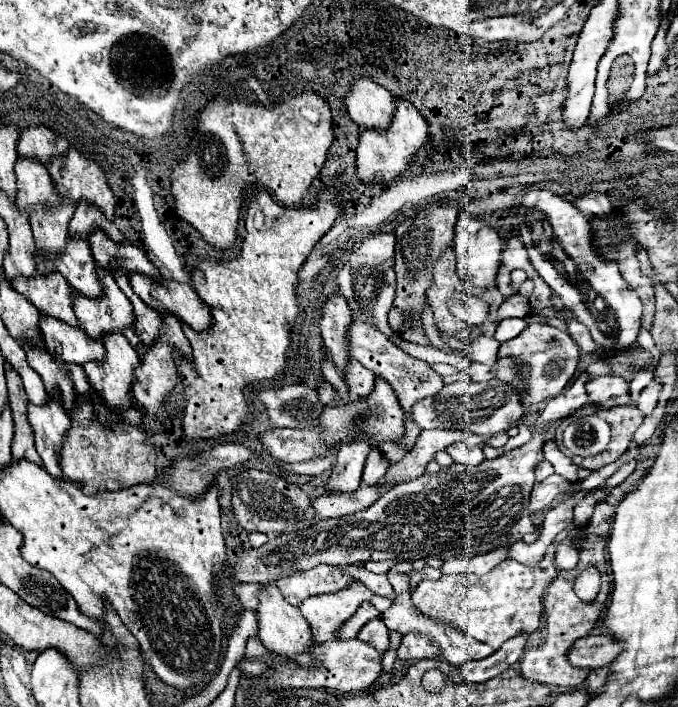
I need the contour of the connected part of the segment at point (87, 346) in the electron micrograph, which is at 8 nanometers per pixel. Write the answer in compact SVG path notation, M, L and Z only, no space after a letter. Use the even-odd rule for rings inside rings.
M39 315L43 323L43 339L49 353L63 363L87 363L101 361L105 357L103 343L91 339L81 327L67 327L67 323L57 323L49 315Z

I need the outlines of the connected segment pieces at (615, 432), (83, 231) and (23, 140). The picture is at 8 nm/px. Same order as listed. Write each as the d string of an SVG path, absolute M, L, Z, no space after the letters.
M617 405L603 409L603 417L611 425L611 447L609 451L605 451L609 453L607 461L615 461L621 453L627 451L635 429L643 421L643 413L633 405Z
M77 203L75 215L71 217L71 237L87 239L89 233L95 229L103 229L117 243L125 239L121 231L115 229L115 223L103 215L103 211L99 211L97 207L91 207L91 203Z
M31 125L23 127L19 141L17 141L17 153L21 157L37 157L45 165L49 157L53 155L65 155L69 143L63 137L57 137L49 127L45 125Z

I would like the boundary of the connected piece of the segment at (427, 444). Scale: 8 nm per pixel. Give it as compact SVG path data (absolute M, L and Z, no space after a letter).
M429 429L423 431L415 443L415 447L411 451L407 451L407 455L403 455L403 459L399 463L389 465L383 483L393 483L399 485L401 481L409 481L415 477L421 477L425 473L427 463L433 459L433 455L445 447L449 447L455 441L467 441L471 439L471 443L479 445L483 443L481 435L471 435L471 431L445 431L445 429Z

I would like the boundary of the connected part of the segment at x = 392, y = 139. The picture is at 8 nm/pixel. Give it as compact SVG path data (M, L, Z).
M395 97L395 117L387 131L361 131L357 141L357 175L363 183L393 181L413 165L413 155L427 141L429 129L423 115L405 99Z

